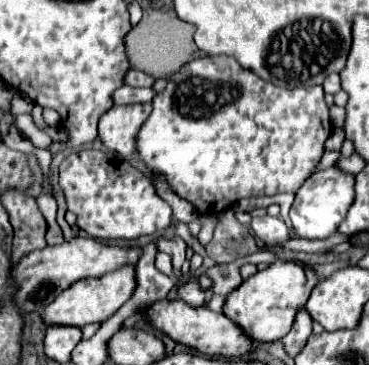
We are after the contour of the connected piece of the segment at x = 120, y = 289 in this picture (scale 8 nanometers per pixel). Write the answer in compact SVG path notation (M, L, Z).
M121 267L117 271L105 273L97 279L81 279L69 289L61 291L55 301L41 311L43 323L49 325L73 325L73 327L85 327L89 323L101 323L109 319L131 295L135 289L135 269L133 267Z

